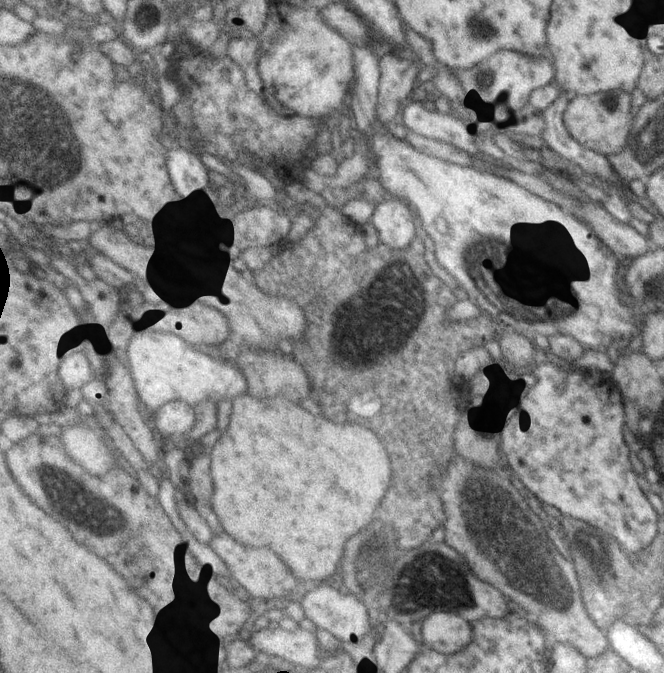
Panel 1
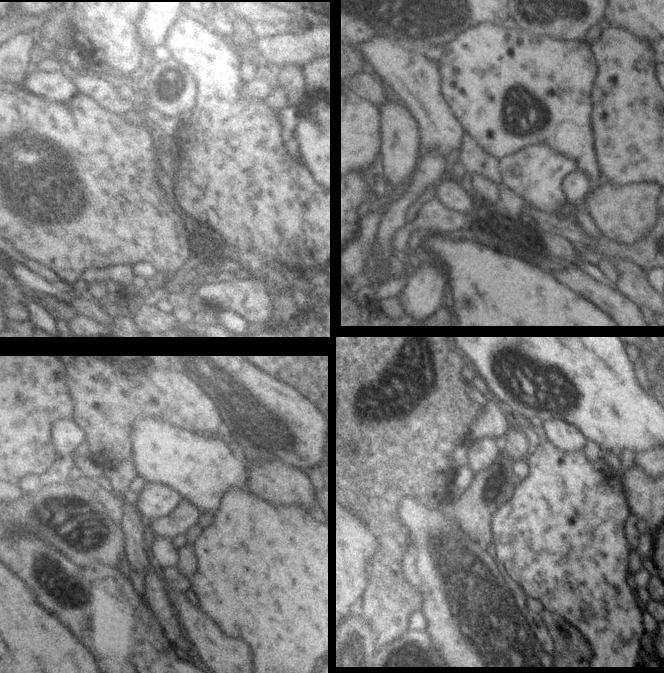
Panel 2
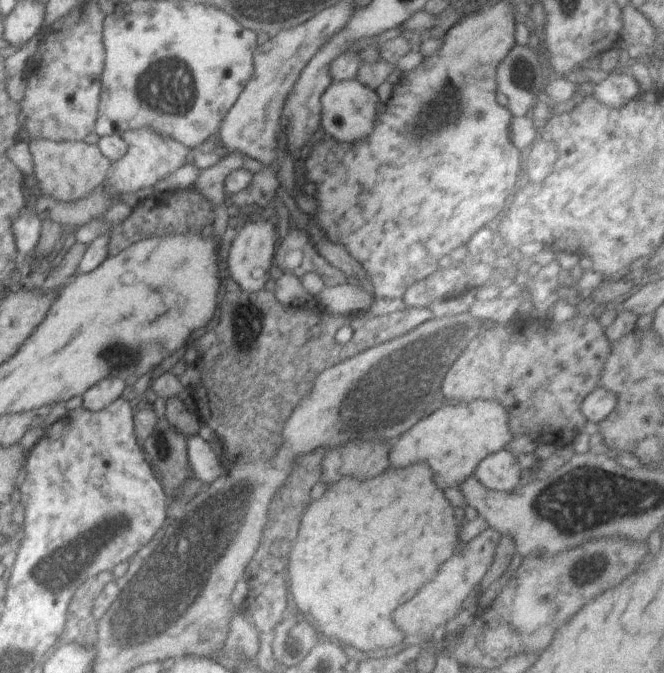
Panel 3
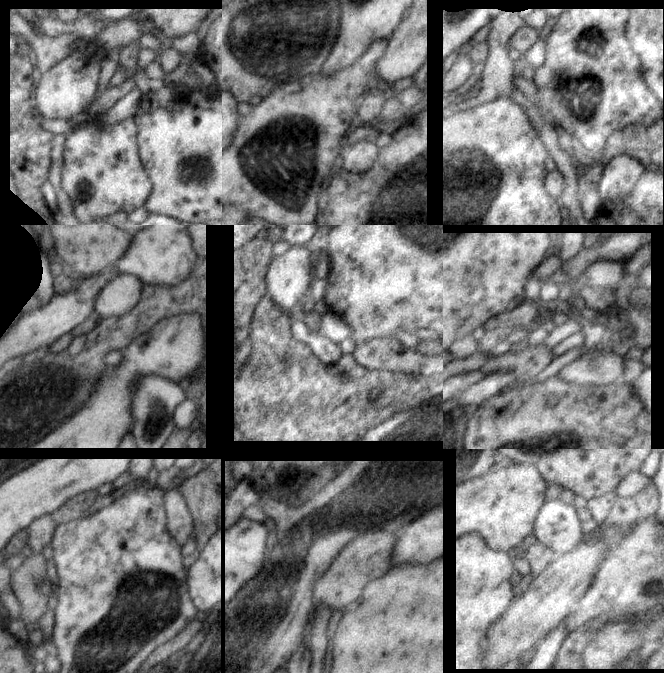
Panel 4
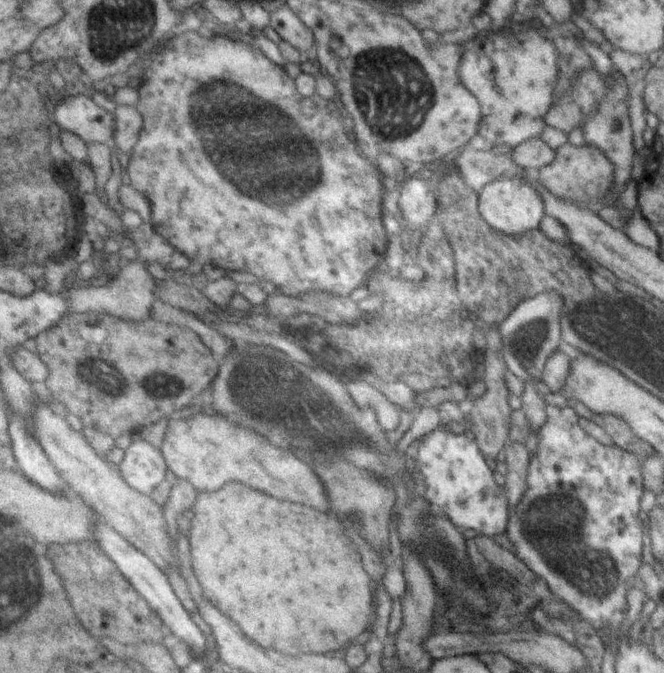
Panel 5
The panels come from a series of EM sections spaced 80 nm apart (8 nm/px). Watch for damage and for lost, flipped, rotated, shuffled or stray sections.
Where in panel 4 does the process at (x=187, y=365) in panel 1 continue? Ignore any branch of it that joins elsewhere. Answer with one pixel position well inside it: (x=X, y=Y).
(x=499, y=506)

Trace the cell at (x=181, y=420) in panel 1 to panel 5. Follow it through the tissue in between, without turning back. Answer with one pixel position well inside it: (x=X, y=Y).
(x=144, y=467)

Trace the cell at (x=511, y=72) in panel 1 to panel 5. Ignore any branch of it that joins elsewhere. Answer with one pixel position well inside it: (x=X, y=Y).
(x=514, y=205)

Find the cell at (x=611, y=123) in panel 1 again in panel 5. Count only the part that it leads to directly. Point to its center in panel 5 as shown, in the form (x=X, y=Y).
(x=580, y=175)

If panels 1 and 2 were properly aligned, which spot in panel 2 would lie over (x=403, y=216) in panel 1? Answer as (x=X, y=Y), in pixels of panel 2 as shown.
(x=424, y=288)

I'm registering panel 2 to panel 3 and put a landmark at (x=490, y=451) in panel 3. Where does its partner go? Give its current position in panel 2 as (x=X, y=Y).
(x=164, y=484)

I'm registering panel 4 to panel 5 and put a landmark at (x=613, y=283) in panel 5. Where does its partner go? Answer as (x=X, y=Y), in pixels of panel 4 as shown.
(x=63, y=346)

